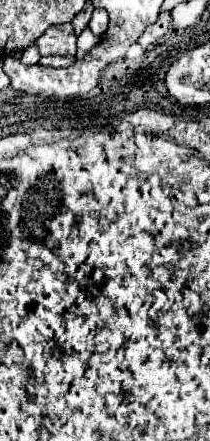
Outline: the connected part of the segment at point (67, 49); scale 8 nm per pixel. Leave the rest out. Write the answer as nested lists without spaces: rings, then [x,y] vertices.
[[[71,24],[51,26],[43,36],[37,38],[41,56],[75,56],[75,34]]]

